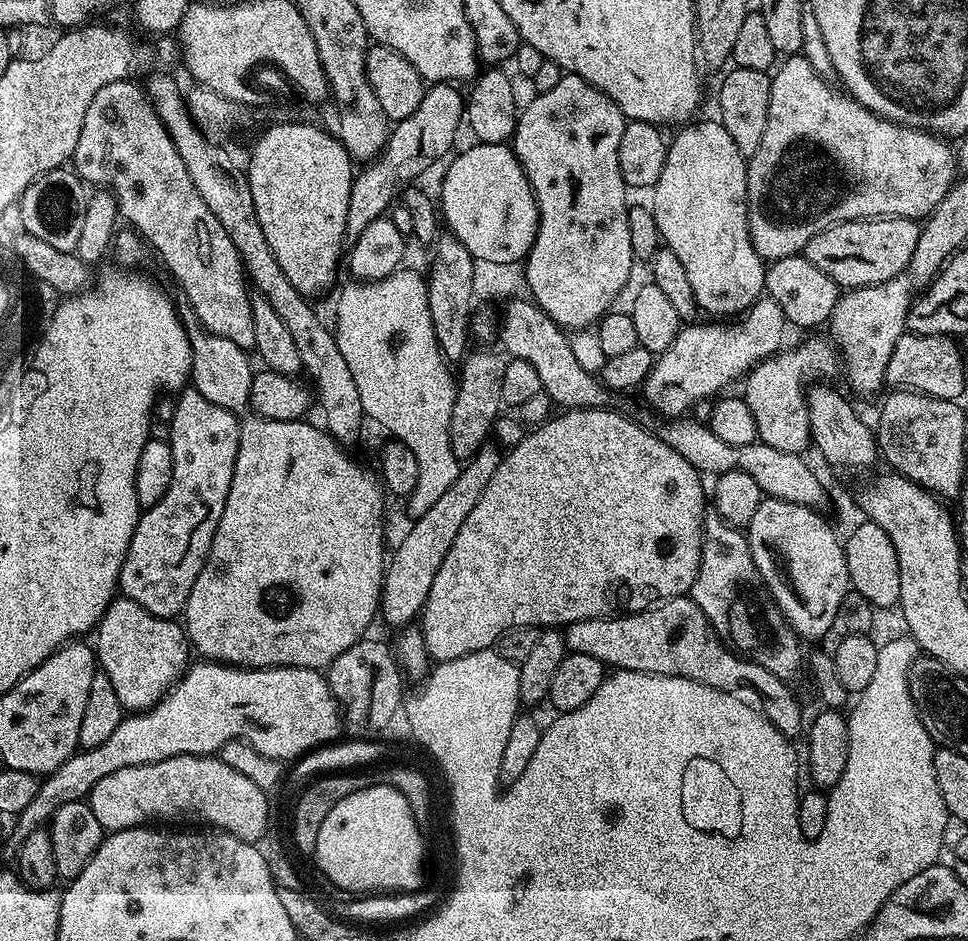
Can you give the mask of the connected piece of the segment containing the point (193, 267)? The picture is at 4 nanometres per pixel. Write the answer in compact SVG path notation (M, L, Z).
M119 80L102 86L102 90L94 94L94 102L90 102L90 110L86 110L82 134L78 134L78 146L72 155L74 171L89 185L96 184L92 186L103 186L110 190L116 199L120 216L128 219L133 224L129 225L151 247L153 244L160 251L169 274L180 283L188 299L187 307L196 315L202 328L210 334L218 334L218 338L230 338L230 342L242 349L255 349L250 284L238 250L234 250L230 234L222 230L222 222L218 222L218 218L210 214L210 206L202 202L202 194L198 194L198 189L194 187L190 170L186 170L186 162L182 162L166 126L162 126L158 114L153 110L145 89L138 85L131 80Z

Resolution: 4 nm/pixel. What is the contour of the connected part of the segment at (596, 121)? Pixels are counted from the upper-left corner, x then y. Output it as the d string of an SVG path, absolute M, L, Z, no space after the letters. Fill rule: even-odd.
M561 75L558 86L554 86L554 90L546 90L533 95L533 97L533 100L525 108L523 105L522 111L517 115L516 132L512 135L510 141L510 147L516 153L518 162L522 166L522 170L532 187L532 192L536 196L536 205L540 215L534 246L528 251L522 264L525 280L528 283L528 292L537 307L541 308L561 328L565 330L591 328L605 312L615 305L612 303L619 298L620 291L627 286L628 279L632 276L632 264L634 265L634 257L630 250L630 226L628 225L628 209L630 207L628 195L630 195L630 189L624 183L622 170L618 170L618 142L622 142L622 130L626 121L622 110L618 110L618 106L613 100L602 90L590 86L590 82L586 82L581 76Z

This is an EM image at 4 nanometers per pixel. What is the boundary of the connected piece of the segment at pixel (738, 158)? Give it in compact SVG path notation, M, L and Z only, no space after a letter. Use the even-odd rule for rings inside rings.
M719 119L699 120L683 125L677 131L680 133L671 137L666 166L662 166L662 178L658 178L650 192L650 207L654 222L658 222L663 247L674 250L674 255L686 270L686 279L694 289L697 309L701 313L709 312L712 318L736 318L746 313L764 292L766 262L758 250L754 250L748 229L746 158L738 146L734 146L734 138L730 138L726 126L722 126Z

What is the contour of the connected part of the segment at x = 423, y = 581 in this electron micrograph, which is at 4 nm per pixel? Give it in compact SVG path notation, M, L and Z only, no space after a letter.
M489 442L479 448L471 460L461 467L454 486L450 486L450 490L446 490L446 494L442 494L442 498L438 498L430 510L426 510L426 514L415 517L411 521L412 529L401 538L400 545L393 552L391 549L384 570L384 587L380 589L378 609L382 620L384 616L390 627L403 629L423 613L430 586L434 586L434 574L438 574L438 566L442 566L442 558L446 558L450 546L454 546L454 538L458 538L458 530L462 530L462 522L466 522L470 510L478 506L482 490L490 486L490 478L494 478L494 470L498 470L501 459L501 449L495 443Z

